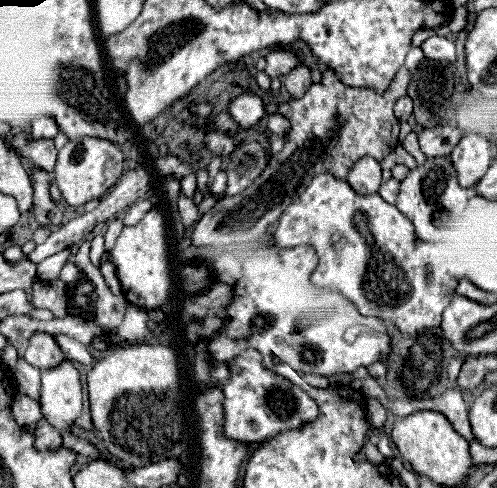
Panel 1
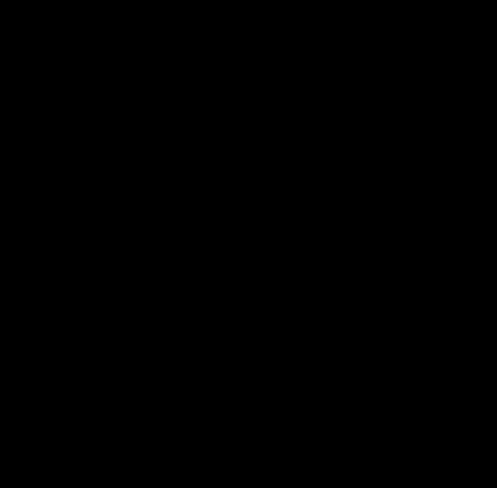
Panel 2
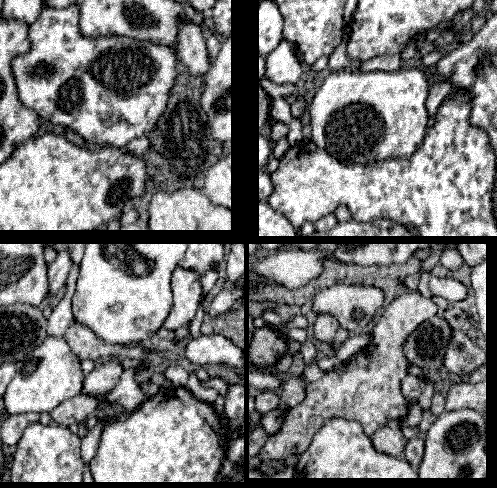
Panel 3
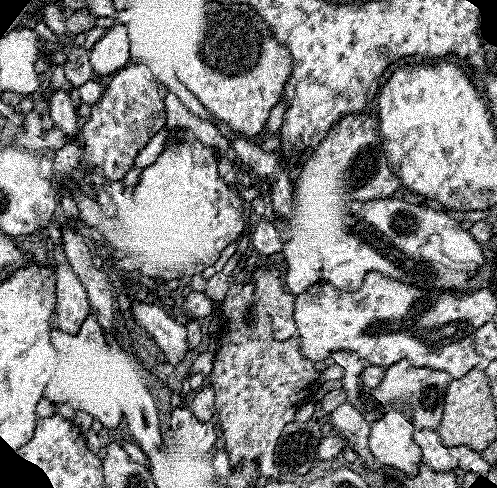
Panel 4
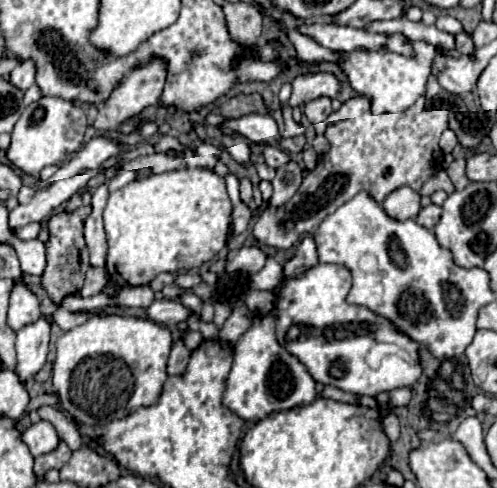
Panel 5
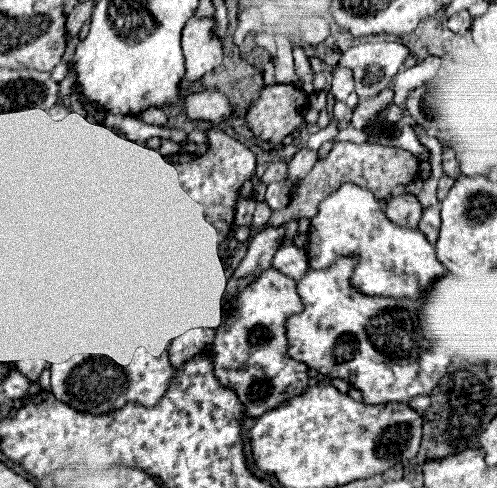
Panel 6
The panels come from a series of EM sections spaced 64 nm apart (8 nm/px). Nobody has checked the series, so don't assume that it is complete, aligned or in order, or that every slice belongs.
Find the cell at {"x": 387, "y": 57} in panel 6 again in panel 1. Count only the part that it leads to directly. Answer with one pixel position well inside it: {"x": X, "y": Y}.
{"x": 278, "y": 63}

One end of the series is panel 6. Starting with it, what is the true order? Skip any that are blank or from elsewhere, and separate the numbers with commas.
6, 3, 4, 5, 1

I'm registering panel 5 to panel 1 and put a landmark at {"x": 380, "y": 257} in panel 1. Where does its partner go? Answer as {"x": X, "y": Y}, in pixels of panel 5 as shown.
{"x": 409, "y": 283}

